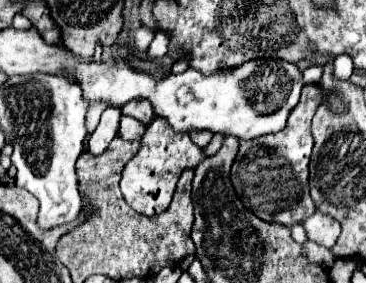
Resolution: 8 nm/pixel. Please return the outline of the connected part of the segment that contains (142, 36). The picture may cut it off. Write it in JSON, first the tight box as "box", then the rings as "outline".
{"box":[134,26,155,52],"outline":[[[141,26],[134,33],[134,48],[137,52],[145,51],[152,40],[154,39],[155,33],[145,26]]]}

